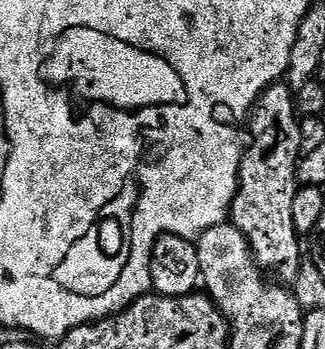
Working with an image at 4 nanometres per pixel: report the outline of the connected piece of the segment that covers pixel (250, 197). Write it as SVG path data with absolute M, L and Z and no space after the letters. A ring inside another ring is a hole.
M278 82L268 88L253 105L252 113L247 121L248 144L245 155L241 157L241 174L237 182L237 193L231 209L231 223L244 236L249 237L249 244L262 269L277 268L282 281L290 282L297 276L301 268L302 241L295 230L295 222L291 222L291 202L295 202L298 190L297 162L303 155L303 137L301 120L295 107L295 92L288 83Z

